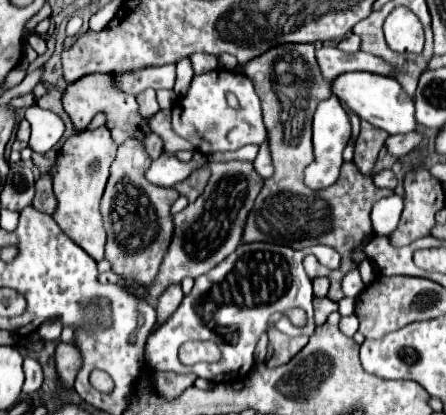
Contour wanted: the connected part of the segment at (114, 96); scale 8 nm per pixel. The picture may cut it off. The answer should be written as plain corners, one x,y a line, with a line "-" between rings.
90,73
90,75
84,75
82,79
78,79
76,83
68,85
66,91
64,91
64,109
66,113
72,117
74,126
78,133
83,132
87,124
90,123
91,113
98,113
98,111
104,111
106,117
108,117
108,129
110,133
114,135
114,141
120,145
122,141
126,141
126,137
140,137
148,155
153,160
156,160
164,151
162,139
150,131
148,127
148,119
142,119
138,115
138,105
136,105
136,99
134,95
130,93
124,93
116,87
114,83
114,77
112,75
106,75
106,73

